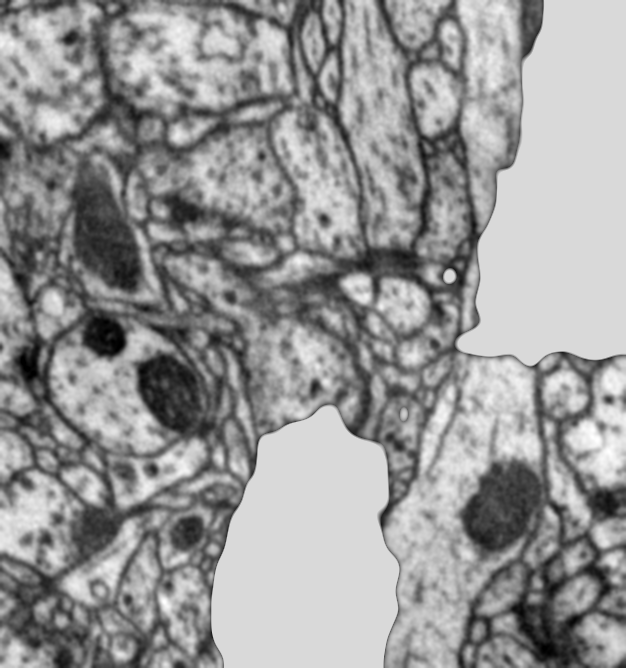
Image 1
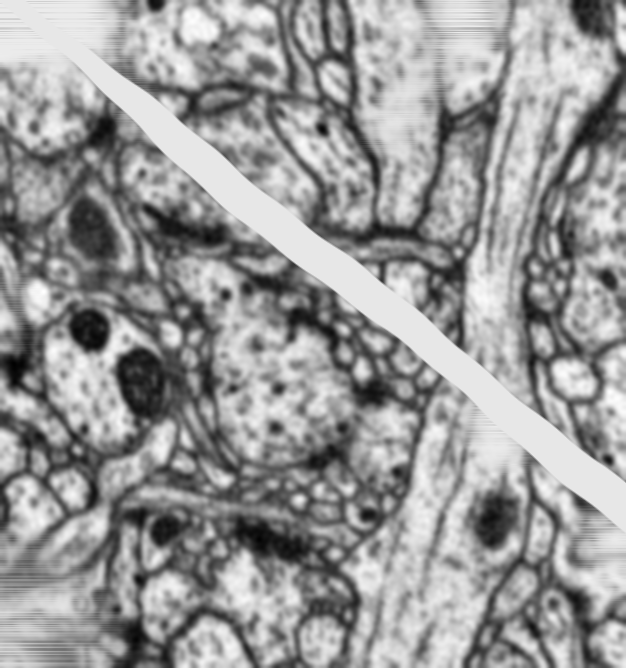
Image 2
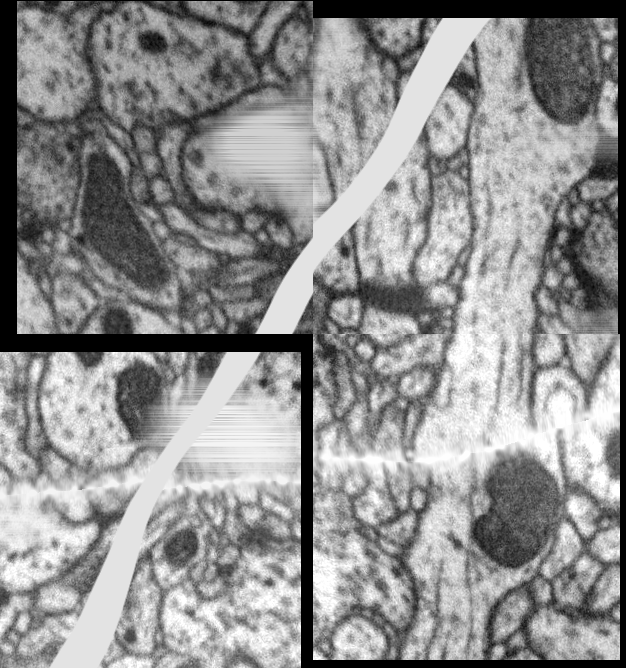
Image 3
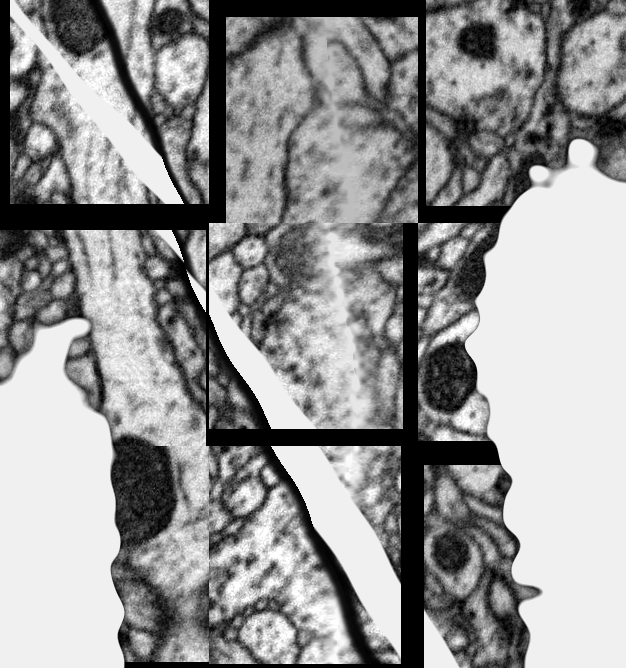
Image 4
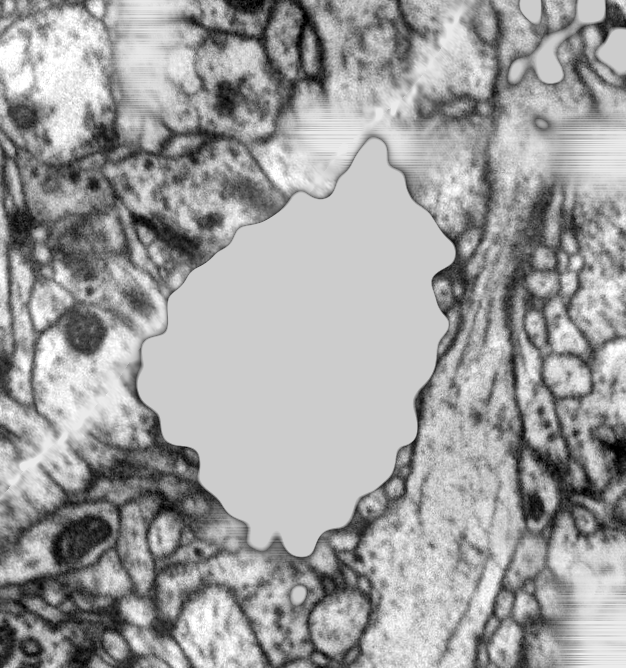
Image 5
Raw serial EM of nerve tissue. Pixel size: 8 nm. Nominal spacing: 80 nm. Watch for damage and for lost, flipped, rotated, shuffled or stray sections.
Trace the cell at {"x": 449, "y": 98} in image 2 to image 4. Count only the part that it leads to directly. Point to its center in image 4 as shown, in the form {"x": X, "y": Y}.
{"x": 182, "y": 64}

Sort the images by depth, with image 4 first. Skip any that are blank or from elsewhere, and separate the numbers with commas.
4, 3, 1, 2, 5

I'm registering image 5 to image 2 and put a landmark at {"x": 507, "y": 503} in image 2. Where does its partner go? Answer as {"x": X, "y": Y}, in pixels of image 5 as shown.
{"x": 509, "y": 478}

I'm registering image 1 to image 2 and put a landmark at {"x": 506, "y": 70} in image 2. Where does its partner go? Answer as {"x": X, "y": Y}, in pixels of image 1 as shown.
{"x": 468, "y": 105}

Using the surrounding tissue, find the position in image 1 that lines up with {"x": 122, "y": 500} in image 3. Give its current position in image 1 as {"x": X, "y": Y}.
{"x": 146, "y": 495}

